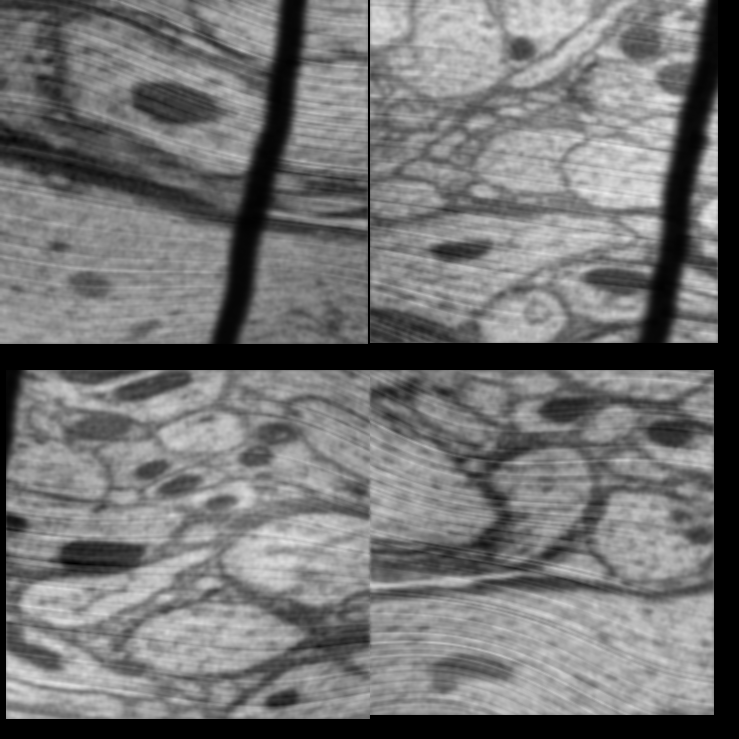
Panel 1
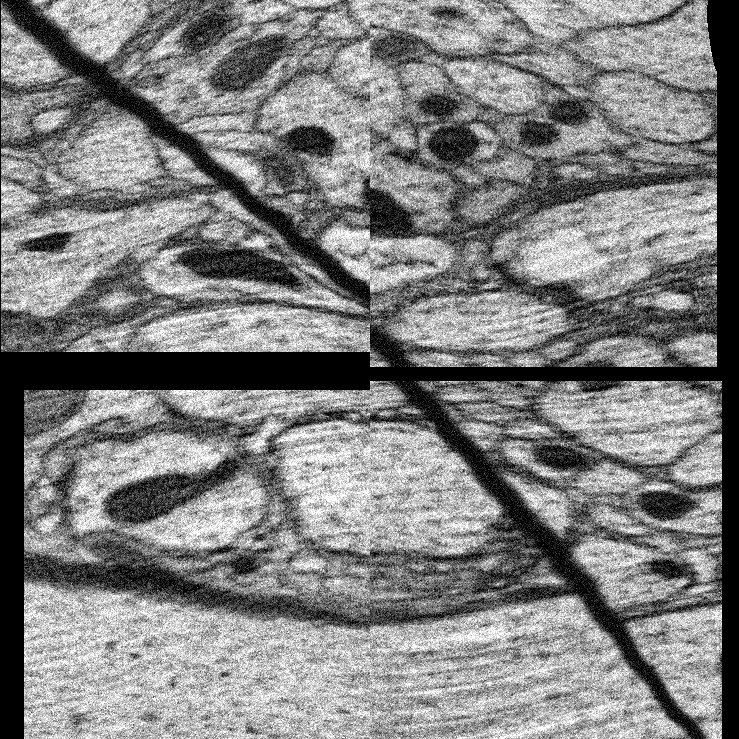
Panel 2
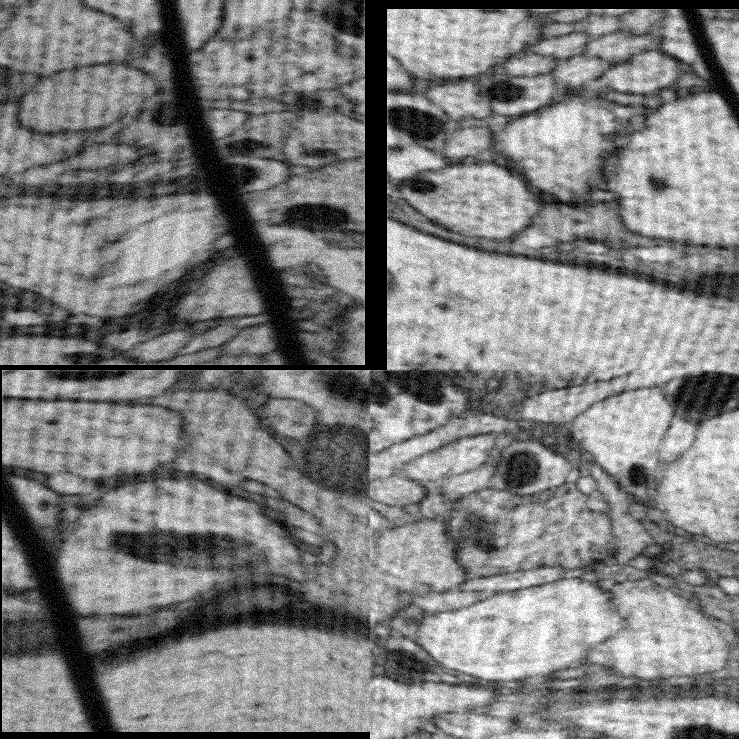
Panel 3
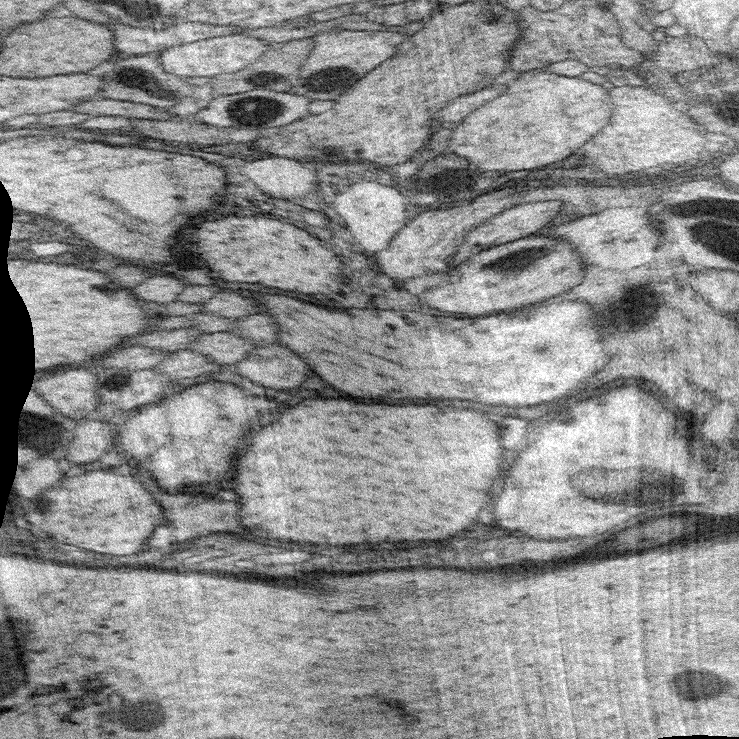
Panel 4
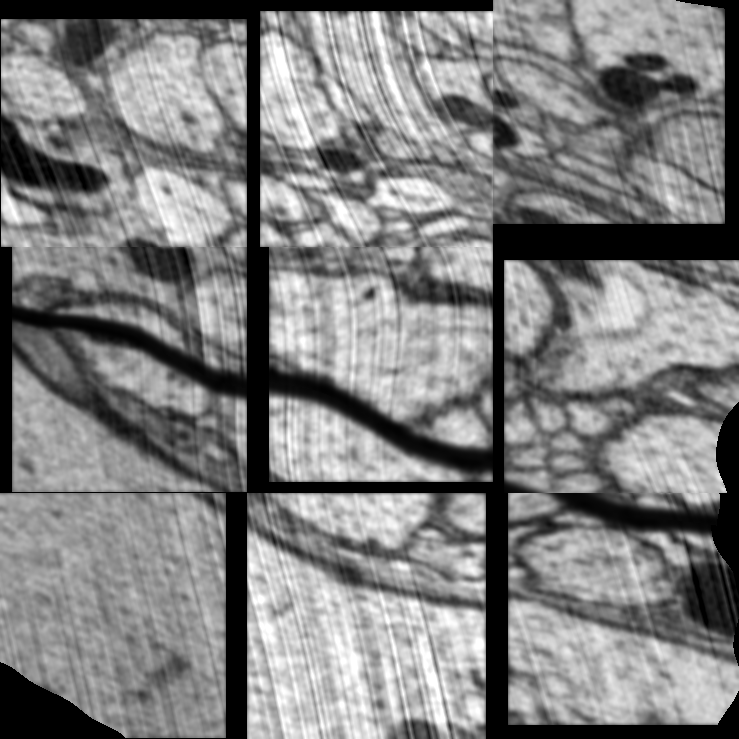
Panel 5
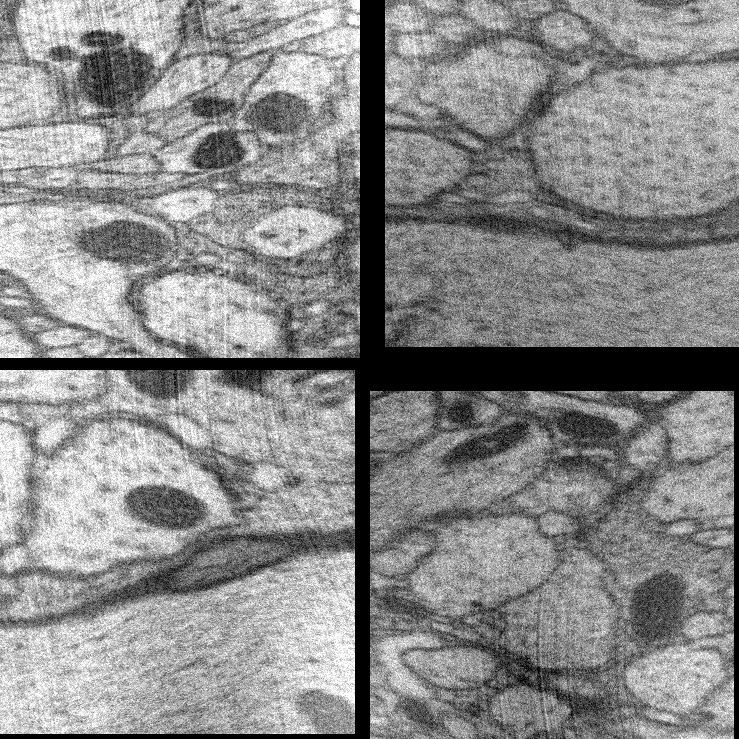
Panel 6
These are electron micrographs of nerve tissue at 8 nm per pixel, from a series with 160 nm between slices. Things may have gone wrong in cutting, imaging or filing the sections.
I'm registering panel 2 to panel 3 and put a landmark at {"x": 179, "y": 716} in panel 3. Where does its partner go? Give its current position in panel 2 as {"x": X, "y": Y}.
{"x": 175, "y": 671}

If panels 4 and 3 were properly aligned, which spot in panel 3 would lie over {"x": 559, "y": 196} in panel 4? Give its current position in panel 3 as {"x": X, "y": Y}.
{"x": 518, "y": 713}

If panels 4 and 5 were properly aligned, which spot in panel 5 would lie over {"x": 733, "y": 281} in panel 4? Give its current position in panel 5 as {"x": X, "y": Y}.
{"x": 63, "y": 211}

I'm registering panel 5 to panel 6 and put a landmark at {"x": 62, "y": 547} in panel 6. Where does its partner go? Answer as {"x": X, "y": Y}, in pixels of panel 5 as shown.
{"x": 182, "y": 401}

